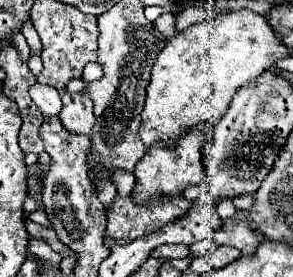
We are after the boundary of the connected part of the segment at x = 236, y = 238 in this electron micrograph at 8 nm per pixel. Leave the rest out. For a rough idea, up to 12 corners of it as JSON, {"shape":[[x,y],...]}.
{"shape":[[243,219],[223,223],[211,237],[217,245],[253,255],[259,245]]}

